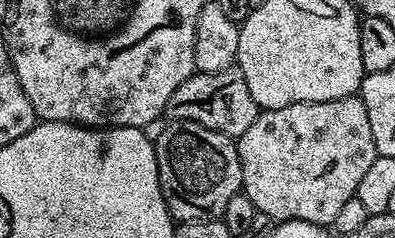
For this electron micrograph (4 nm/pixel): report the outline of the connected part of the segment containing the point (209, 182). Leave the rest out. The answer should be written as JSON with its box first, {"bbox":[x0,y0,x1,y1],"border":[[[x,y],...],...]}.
{"bbox":[154,119,242,221],"border":[[[187,119],[167,122],[164,133],[154,143],[154,152],[156,153],[156,169],[160,177],[160,193],[164,193],[164,201],[168,205],[171,215],[178,221],[200,221],[201,219],[221,219],[224,209],[228,209],[228,201],[236,197],[242,191],[242,170],[240,169],[240,157],[238,156],[238,144],[231,136],[208,129],[199,123],[193,123]]]}

